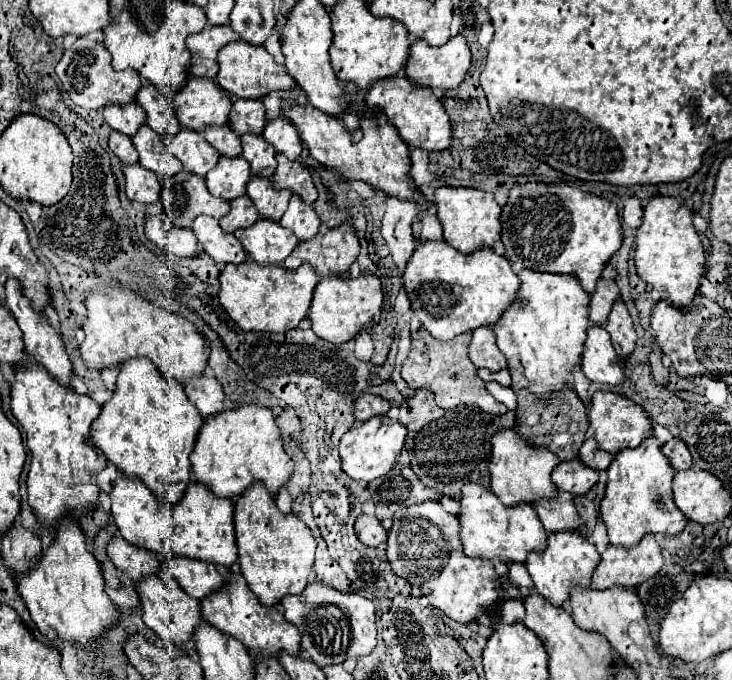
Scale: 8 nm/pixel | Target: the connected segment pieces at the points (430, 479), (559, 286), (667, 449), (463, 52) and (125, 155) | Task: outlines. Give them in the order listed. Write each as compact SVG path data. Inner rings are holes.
M417 389L415 395L401 405L399 413L401 425L407 427L405 449L411 459L411 469L425 487L439 491L455 501L461 499L461 487L465 483L479 483L489 487L487 463L491 461L491 437L499 429L509 429L515 425L515 413L505 415L475 415L469 413L469 405L459 405L457 409L441 409L427 389Z
M523 269L519 273L519 279L521 279L519 293L523 299L527 299L527 305L523 307L511 305L511 309L507 309L507 313L503 313L503 317L493 325L493 331L497 335L499 351L509 361L509 373L513 377L511 389L513 391L529 389L535 397L547 403L555 393L559 393L559 389L565 389L565 387L575 389L573 387L573 367L581 365L587 329L591 327L589 295L583 291L579 281L575 281L575 277L559 277L559 275L549 275L549 273L545 275L545 273Z
M671 439L663 445L663 455L669 459L671 467L675 471L681 471L681 469L691 469L691 453L689 449L683 445L683 441L677 441L677 439Z
M463 35L449 39L447 45L439 49L427 45L427 41L415 41L411 45L411 57L407 61L405 75L411 83L419 87L431 87L435 91L449 91L449 89L457 89L463 83L465 73L469 71L469 65L471 65L471 53Z
M111 133L109 137L109 149L113 155L121 161L121 165L131 165L137 163L137 153L129 137L119 137L119 133Z

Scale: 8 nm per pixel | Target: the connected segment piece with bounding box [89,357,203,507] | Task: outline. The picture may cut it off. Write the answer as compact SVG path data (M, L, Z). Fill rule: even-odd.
M137 357L119 369L115 393L101 409L99 421L93 425L95 429L89 431L89 441L121 475L137 477L147 485L159 505L175 507L191 483L189 455L195 449L201 425L203 419L187 401L183 387L167 381L167 377L159 377L159 369L155 369L151 361Z

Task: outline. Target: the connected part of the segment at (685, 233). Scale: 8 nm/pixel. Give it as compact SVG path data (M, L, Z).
M653 197L647 207L645 207L645 217L643 225L637 231L637 251L635 251L635 265L637 265L637 275L655 291L659 291L661 301L685 309L691 307L693 297L699 293L701 277L707 273L707 259L703 251L703 243L693 227L693 211L677 197Z

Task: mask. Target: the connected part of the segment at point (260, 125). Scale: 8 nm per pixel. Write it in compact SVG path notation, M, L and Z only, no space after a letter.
M233 99L233 109L229 113L229 129L235 135L243 133L253 133L261 135L265 129L267 117L265 117L265 107L263 101L235 101Z

